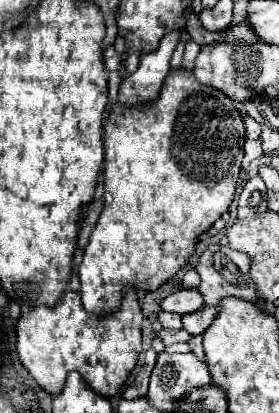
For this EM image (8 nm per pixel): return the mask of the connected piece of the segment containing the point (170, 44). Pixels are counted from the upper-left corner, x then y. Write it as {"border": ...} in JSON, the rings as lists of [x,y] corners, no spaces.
{"border":[[[181,29],[167,33],[155,51],[141,55],[139,69],[135,73],[123,77],[117,103],[133,107],[133,105],[149,103],[157,97],[157,93],[171,69],[169,61],[175,51],[175,45],[179,43],[179,35],[181,35]]]}

